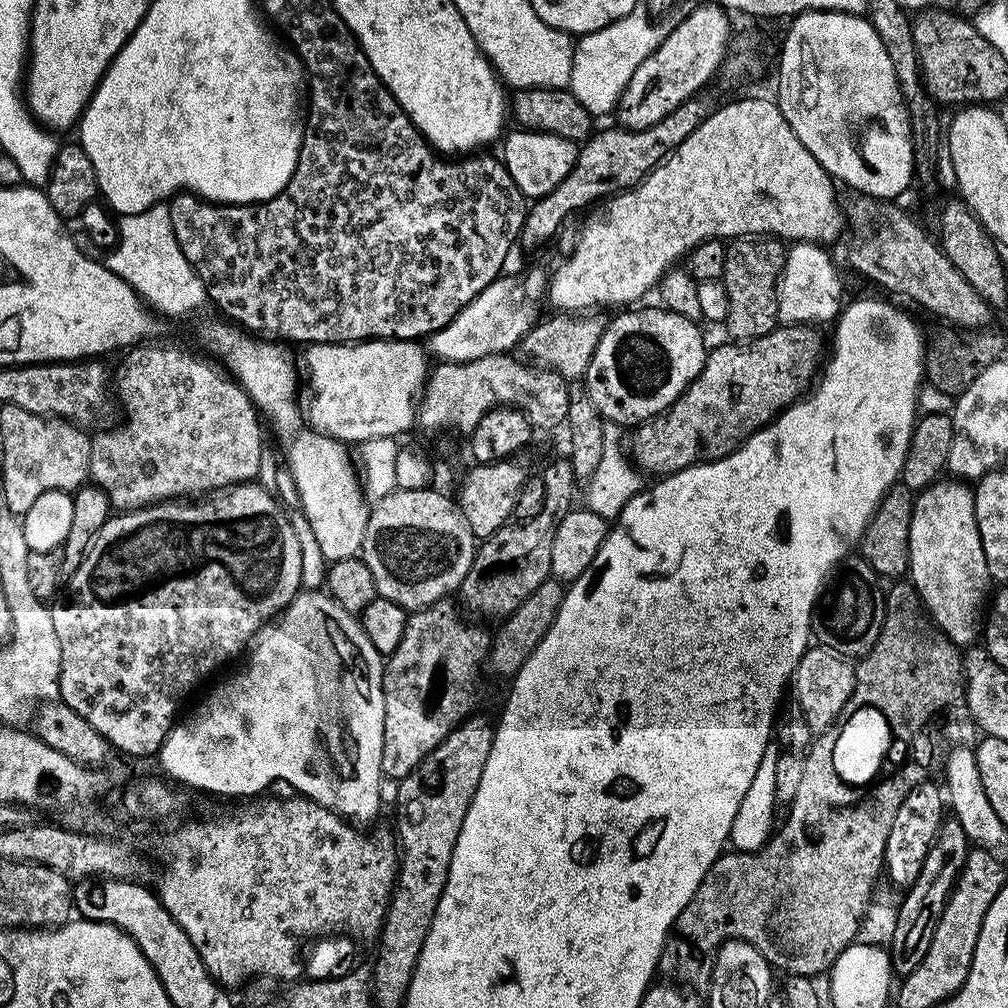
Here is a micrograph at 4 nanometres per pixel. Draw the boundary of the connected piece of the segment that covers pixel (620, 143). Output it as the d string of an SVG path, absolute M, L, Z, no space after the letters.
M697 94L691 100L682 102L662 122L654 122L654 126L646 126L646 130L630 130L613 126L593 131L587 140L579 145L574 162L574 170L550 190L541 200L531 201L524 213L524 225L520 231L519 247L538 248L546 243L579 208L592 204L595 200L603 201L617 192L635 188L673 152L678 145L686 142L706 118L716 111L718 100L712 96Z

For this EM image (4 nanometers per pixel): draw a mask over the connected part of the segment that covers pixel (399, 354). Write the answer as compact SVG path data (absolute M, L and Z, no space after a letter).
M361 340L355 344L309 344L304 356L308 363L308 384L312 387L312 397L306 404L306 420L315 431L323 432L325 436L333 436L336 440L348 446L359 446L366 440L386 437L400 438L411 424L418 420L418 397L424 391L424 381L427 380L430 371L430 356L427 351L420 349L421 345L414 340Z

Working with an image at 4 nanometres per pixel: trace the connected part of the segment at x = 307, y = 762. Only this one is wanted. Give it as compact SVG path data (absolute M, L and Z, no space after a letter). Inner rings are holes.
M317 590L317 591L301 591L300 595L294 597L292 603L284 609L283 613L276 617L275 620L270 624L265 624L263 628L260 629L259 634L252 639L250 647L247 649L246 657L248 656L248 665L245 666L241 672L236 672L233 676L228 676L188 717L181 719L179 722L172 725L170 731L168 731L168 737L164 740L163 746L160 748L158 753L158 761L164 767L163 775L165 777L177 780L175 783L177 785L185 784L188 788L197 788L200 792L213 792L216 796L244 796L240 798L252 798L260 792L263 788L268 788L271 786L275 780L285 780L286 783L292 787L299 795L318 802L322 806L326 806L332 812L336 812L339 816L344 817L345 820L349 822L360 822L356 820L372 820L380 812L380 780L382 781L382 734L384 733L384 666L385 661L378 654L378 650L374 650L374 646L370 646L370 638L366 638L364 633L364 627L360 624L359 619L353 613L347 612L342 606L338 606L338 602L333 600L331 596L328 595L327 591Z

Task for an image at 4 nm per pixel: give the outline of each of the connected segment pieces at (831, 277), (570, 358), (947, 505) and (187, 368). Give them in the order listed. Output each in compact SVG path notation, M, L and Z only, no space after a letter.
M796 242L787 249L784 269L776 286L778 320L781 325L815 325L815 320L835 321L842 311L840 272L828 257L827 247L811 242Z
M552 314L549 320L541 319L532 325L532 328L520 339L518 352L521 357L527 358L533 365L542 368L551 368L553 372L563 376L569 382L577 381L588 371L588 363L598 346L604 333L605 317L600 314Z
M941 478L915 497L910 518L910 582L918 590L932 621L956 645L972 646L977 643L982 632L982 613L990 596L988 584L991 585L993 579L986 566L982 538L978 534L976 493L963 479Z
M141 342L123 353L124 361L120 369L114 372L114 396L120 399L122 407L128 411L128 417L124 424L112 428L109 432L98 435L92 441L90 450L90 470L88 471L91 483L97 484L106 494L113 509L132 512L135 508L148 508L151 504L163 504L165 502L176 502L181 498L204 498L209 494L215 494L221 490L236 487L238 484L247 484L255 481L259 474L259 463L261 461L262 448L266 443L266 437L260 433L262 417L253 406L252 400L246 394L243 386L235 380L215 359L207 355L199 356L180 344L148 344L152 342Z

